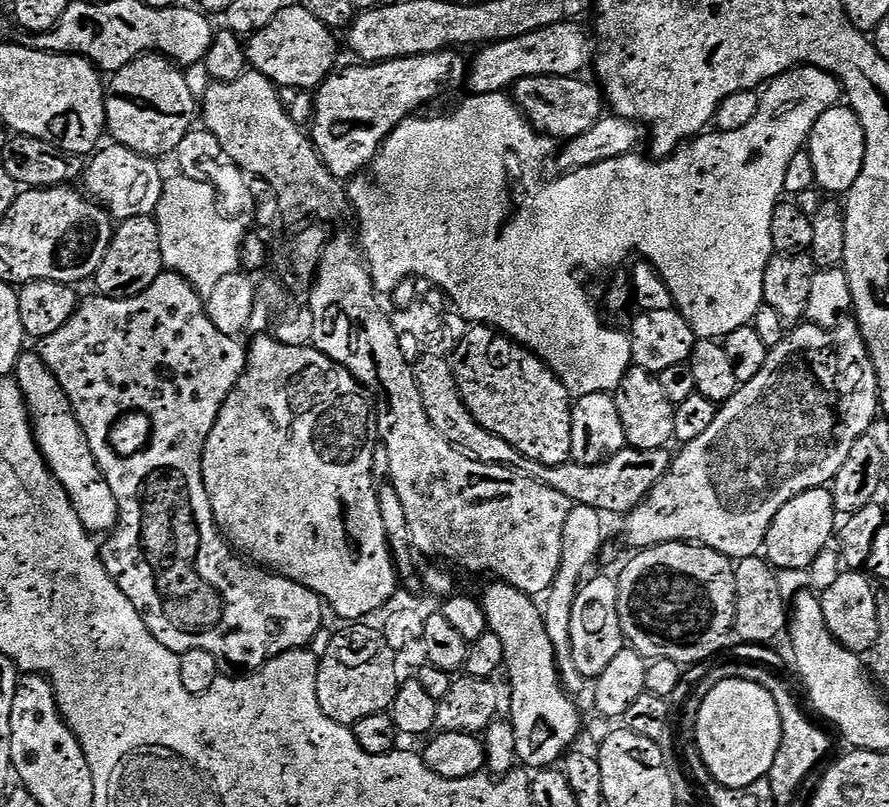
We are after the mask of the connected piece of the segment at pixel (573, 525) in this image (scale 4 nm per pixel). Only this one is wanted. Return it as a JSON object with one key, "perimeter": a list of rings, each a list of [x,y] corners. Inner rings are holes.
{"perimeter":[[[573,505],[570,518],[567,519],[563,530],[565,555],[561,572],[557,576],[557,585],[559,586],[555,589],[557,596],[550,599],[548,606],[546,604],[544,608],[547,636],[550,639],[550,646],[552,646],[552,658],[558,666],[563,683],[568,686],[580,680],[575,665],[576,654],[572,640],[572,611],[575,609],[575,599],[570,596],[577,593],[578,586],[575,583],[583,576],[586,567],[595,560],[604,544],[606,520],[605,513],[601,512],[599,508]],[[566,593],[569,594],[569,598],[566,598]]]}

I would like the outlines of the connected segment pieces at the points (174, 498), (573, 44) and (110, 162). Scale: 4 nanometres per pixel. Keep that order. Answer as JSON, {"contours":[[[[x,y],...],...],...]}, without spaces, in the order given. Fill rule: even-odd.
{"contours":[[[[165,270],[156,279],[154,286],[150,286],[142,294],[128,296],[125,300],[96,298],[96,301],[88,308],[88,317],[84,320],[84,333],[81,336],[81,317],[74,315],[62,330],[43,337],[41,344],[44,345],[41,346],[38,352],[44,363],[47,364],[57,379],[64,384],[65,390],[71,396],[73,406],[76,408],[77,415],[83,421],[84,429],[91,443],[95,446],[104,445],[104,432],[108,432],[108,428],[104,428],[104,424],[112,424],[112,420],[116,420],[116,432],[112,432],[112,440],[116,440],[116,448],[120,448],[120,452],[124,452],[124,456],[128,456],[128,452],[132,452],[132,464],[136,464],[136,460],[140,460],[140,472],[144,472],[144,504],[148,504],[148,508],[144,508],[144,512],[148,512],[148,524],[144,524],[144,528],[148,528],[148,560],[152,560],[152,568],[144,568],[144,576],[128,576],[127,579],[121,580],[118,582],[120,589],[128,595],[130,602],[139,610],[144,621],[148,623],[148,627],[156,633],[156,637],[171,652],[183,654],[200,648],[221,661],[229,660],[230,663],[237,664],[240,668],[259,670],[265,664],[271,662],[275,656],[280,656],[283,652],[292,652],[296,648],[308,648],[311,645],[311,640],[319,634],[320,627],[324,624],[326,604],[318,594],[314,594],[306,586],[296,583],[295,580],[289,580],[287,576],[281,576],[255,562],[249,562],[243,555],[237,554],[230,547],[229,541],[225,539],[218,527],[216,513],[212,510],[212,497],[209,485],[206,483],[206,476],[204,480],[206,449],[210,434],[220,418],[220,411],[226,406],[229,397],[237,391],[238,385],[244,379],[244,372],[250,367],[250,352],[247,352],[239,344],[241,341],[237,337],[227,336],[218,330],[208,314],[205,297],[200,297],[192,288],[195,288],[193,281],[181,276],[179,272]],[[136,342],[152,344],[150,350],[154,350],[154,352],[166,350],[166,366],[168,368],[164,370],[164,374],[162,374],[162,370],[130,370],[130,368],[134,368],[136,364],[142,362],[140,356],[148,354],[148,352],[132,352],[132,344],[136,344]],[[140,448],[156,448],[156,452],[140,452]],[[148,460],[152,460],[152,468],[160,468],[160,472],[152,472],[152,476],[148,476]]],[[[567,20],[566,22],[562,22],[558,26],[548,26],[543,28],[542,30],[536,30],[534,34],[528,34],[523,36],[522,38],[514,38],[513,40],[502,40],[498,44],[490,44],[479,49],[480,54],[477,56],[476,61],[473,59],[471,61],[470,67],[468,69],[468,75],[466,77],[467,87],[472,87],[471,91],[475,93],[475,95],[490,95],[492,93],[503,93],[505,90],[511,89],[515,86],[518,81],[522,78],[534,78],[535,76],[574,76],[579,77],[581,74],[584,74],[584,71],[587,70],[588,67],[592,64],[592,59],[596,56],[596,44],[592,41],[592,36],[587,32],[586,29],[583,28],[583,23],[573,22],[571,20]]],[[[113,143],[106,150],[101,149],[89,161],[86,168],[86,182],[89,195],[105,207],[118,220],[145,215],[142,206],[147,202],[150,208],[159,203],[163,192],[163,178],[157,164],[149,157],[130,150],[128,147]],[[92,159],[94,159],[92,161]]]]}

